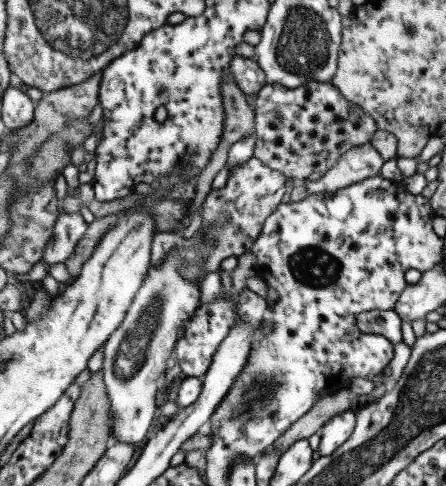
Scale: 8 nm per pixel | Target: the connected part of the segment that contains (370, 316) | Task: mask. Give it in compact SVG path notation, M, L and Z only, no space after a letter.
M371 310L357 314L356 327L365 334L384 336L392 345L403 342L403 321L395 310Z

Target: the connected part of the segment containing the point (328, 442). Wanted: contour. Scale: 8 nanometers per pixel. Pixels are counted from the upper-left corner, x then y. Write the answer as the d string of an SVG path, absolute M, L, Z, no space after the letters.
M346 410L335 414L326 425L319 431L320 444L319 452L321 456L329 456L334 450L342 446L353 433L356 424L356 414L354 411Z

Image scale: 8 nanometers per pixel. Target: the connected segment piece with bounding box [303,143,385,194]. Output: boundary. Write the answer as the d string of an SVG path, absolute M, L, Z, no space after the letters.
M371 143L352 147L316 181L303 180L309 194L334 194L380 173L385 160Z

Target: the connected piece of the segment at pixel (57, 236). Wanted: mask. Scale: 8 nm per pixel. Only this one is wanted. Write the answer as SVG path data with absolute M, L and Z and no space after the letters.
M65 211L59 213L58 220L54 224L52 240L48 240L48 246L42 254L42 260L46 262L47 270L50 270L55 263L66 262L66 259L78 246L78 242L86 234L88 224L80 213Z

